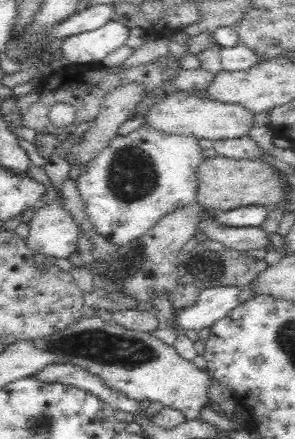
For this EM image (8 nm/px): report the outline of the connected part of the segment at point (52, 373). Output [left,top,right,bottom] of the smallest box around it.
[33,364,147,417]

